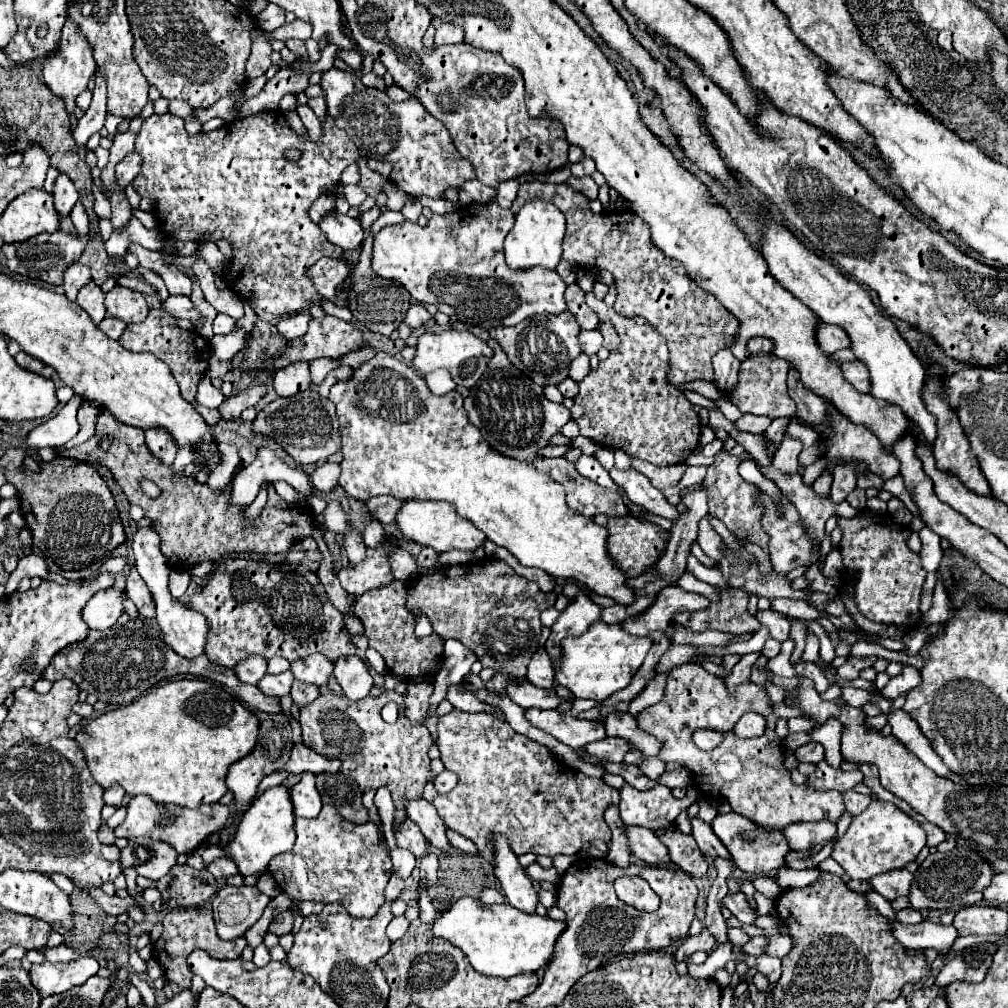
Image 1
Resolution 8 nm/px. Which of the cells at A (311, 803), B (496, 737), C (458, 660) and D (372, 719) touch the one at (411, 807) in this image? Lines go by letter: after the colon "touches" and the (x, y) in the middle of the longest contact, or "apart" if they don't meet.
A: apart
B: touches (438, 814)
C: apart
D: touches (403, 804)

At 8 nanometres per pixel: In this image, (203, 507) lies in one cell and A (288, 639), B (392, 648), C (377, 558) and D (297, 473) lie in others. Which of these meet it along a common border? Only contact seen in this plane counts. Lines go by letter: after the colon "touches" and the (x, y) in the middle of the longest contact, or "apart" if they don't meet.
A: touches (327, 594)
B: touches (353, 605)
C: touches (343, 588)
D: touches (230, 497)

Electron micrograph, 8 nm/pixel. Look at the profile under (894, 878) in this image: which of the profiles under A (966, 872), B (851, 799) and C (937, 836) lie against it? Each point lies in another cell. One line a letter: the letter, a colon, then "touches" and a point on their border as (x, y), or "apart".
A: touches (911, 885)
B: apart
C: apart

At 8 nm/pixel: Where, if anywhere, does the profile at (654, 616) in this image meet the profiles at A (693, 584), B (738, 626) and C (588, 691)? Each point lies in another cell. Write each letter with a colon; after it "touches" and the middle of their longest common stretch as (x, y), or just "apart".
A: touches (693, 592)
B: touches (689, 611)
C: touches (632, 633)

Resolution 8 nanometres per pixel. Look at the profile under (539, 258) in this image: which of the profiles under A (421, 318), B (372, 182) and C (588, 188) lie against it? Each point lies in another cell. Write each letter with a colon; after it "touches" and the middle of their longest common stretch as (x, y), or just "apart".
A: apart
B: apart
C: apart

